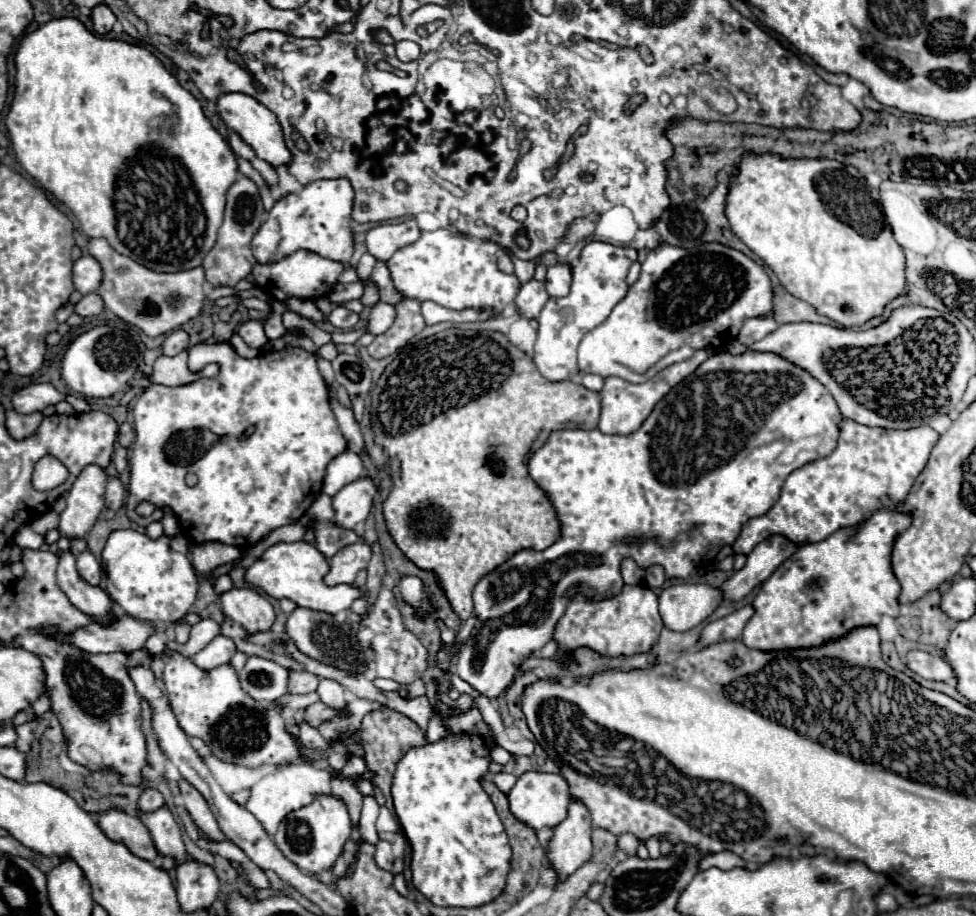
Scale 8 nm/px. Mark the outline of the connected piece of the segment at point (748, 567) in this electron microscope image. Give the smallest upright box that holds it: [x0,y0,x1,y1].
[720,535,796,601]

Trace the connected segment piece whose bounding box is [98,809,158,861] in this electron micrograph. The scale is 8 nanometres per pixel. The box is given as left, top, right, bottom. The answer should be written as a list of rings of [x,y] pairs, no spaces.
[[[108,809],[98,813],[98,827],[108,839],[124,843],[136,857],[146,861],[154,861],[158,857],[146,825],[138,817],[132,817],[120,809]]]

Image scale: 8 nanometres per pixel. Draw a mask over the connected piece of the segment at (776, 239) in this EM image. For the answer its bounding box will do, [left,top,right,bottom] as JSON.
[726,153,908,329]

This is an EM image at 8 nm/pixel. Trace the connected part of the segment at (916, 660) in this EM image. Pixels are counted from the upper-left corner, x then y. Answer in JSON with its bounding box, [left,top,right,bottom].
[906,651,954,683]

